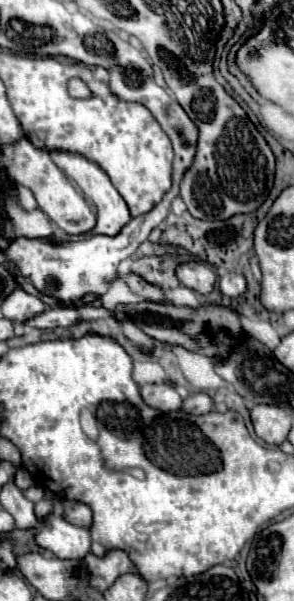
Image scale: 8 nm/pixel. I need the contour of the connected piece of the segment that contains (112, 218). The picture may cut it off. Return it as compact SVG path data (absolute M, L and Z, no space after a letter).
M51 151L51 159L57 163L57 167L69 177L73 179L97 205L97 227L93 229L93 233L103 233L103 235L117 235L119 229L123 225L129 223L131 215L129 215L129 207L125 203L125 199L119 195L119 191L113 187L111 179L107 177L107 173L97 165L91 163L89 159L85 159L83 155L75 155L69 151Z

